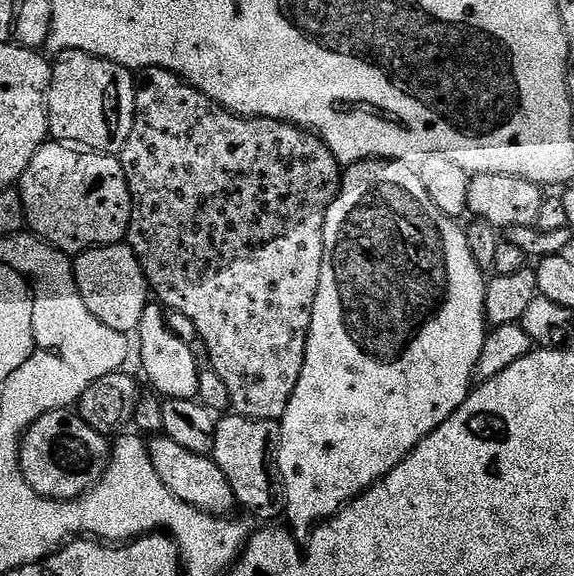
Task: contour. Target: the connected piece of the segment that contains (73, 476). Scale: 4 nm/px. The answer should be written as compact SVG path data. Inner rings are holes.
M69 408L50 409L40 415L22 434L22 446L18 448L18 462L28 487L53 501L71 501L73 497L89 492L105 475L110 459L111 446L107 434L92 431L92 427L88 427L88 423L84 423L84 419Z

